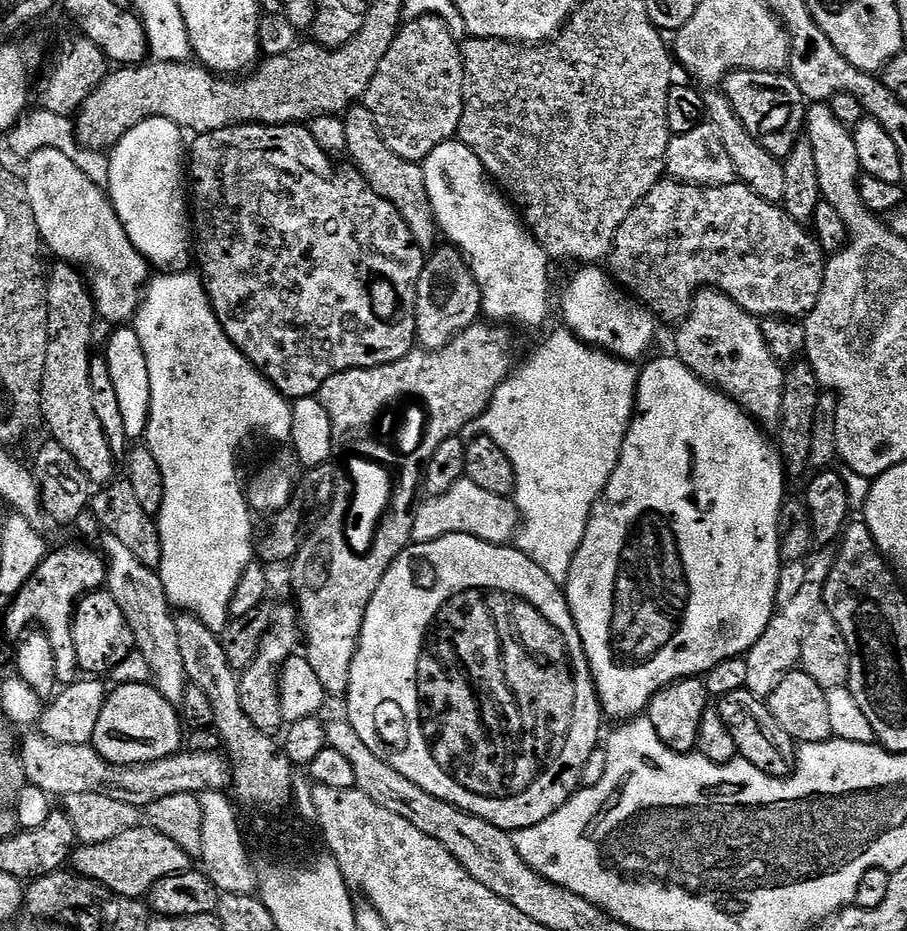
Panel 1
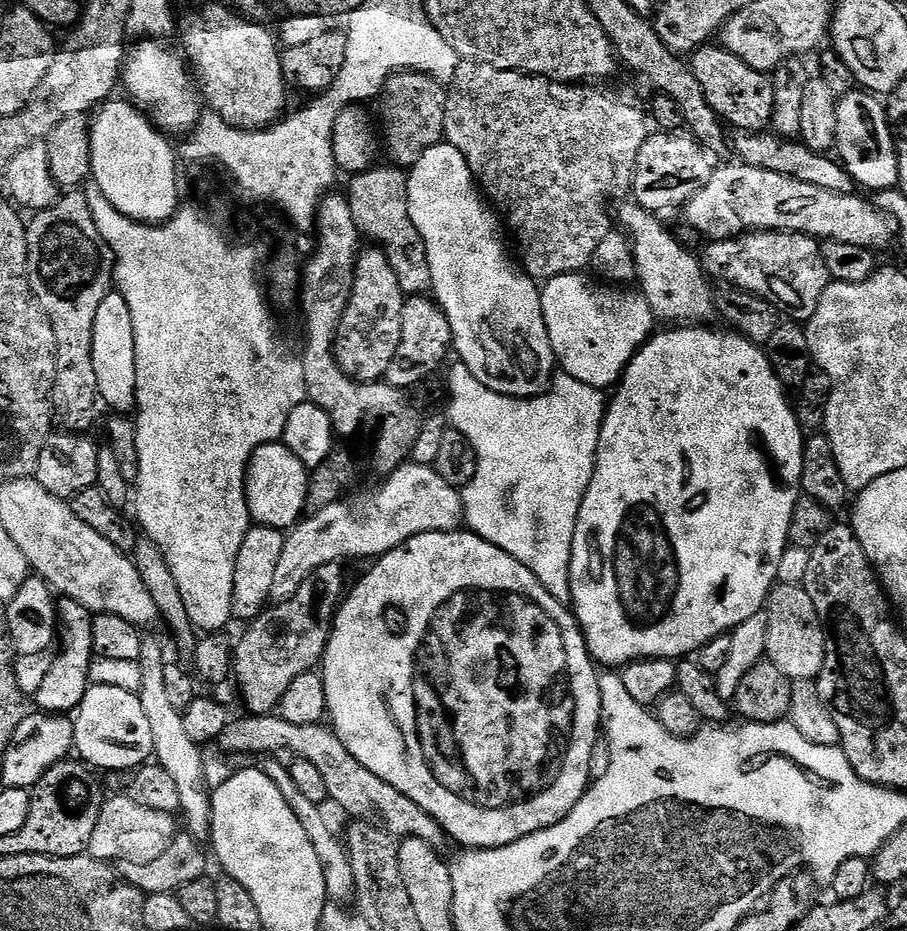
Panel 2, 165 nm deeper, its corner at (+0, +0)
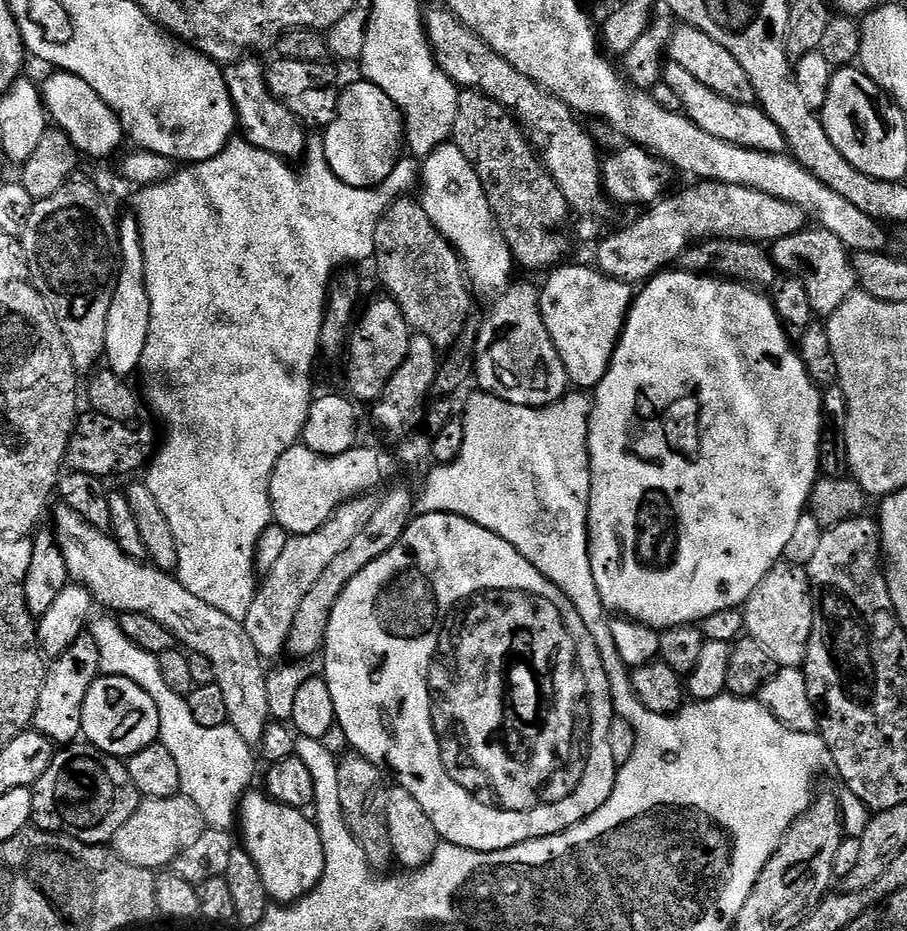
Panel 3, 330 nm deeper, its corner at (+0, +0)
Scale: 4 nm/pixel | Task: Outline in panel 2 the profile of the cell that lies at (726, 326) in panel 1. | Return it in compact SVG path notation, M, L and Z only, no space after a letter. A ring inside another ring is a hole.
M632 202L624 212L624 224L632 231L636 242L630 252L636 255L636 272L640 275L639 287L650 302L657 321L668 322L704 322L718 305L713 299L714 284L706 271L705 265L688 248L683 248L668 233L666 225L660 221L657 213L641 208ZM709 280L709 281L708 281ZM712 282L712 283L711 283ZM696 319L696 320L692 320Z

